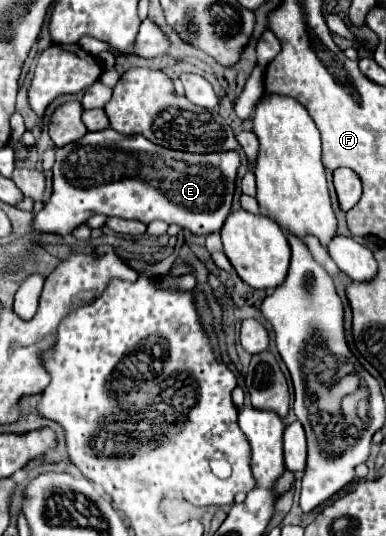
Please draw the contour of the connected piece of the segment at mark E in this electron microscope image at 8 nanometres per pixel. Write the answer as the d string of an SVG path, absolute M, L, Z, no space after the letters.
M113 128L87 132L77 142L57 148L57 160L53 164L53 194L33 220L33 232L37 234L71 234L73 228L83 224L93 214L117 216L125 220L139 220L149 224L153 220L163 220L167 224L177 224L191 230L195 236L207 236L219 232L225 218L231 212L231 200L235 192L235 172L241 164L237 150L211 152L211 154L191 154L161 148L149 142L141 134L119 134Z

